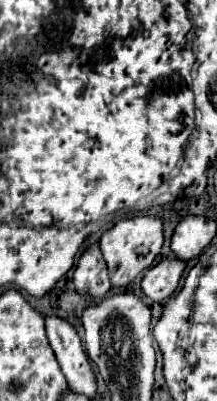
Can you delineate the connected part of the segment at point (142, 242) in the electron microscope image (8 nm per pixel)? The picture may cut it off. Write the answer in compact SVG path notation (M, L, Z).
M131 217L121 219L115 227L111 227L107 233L103 233L103 239L99 243L103 259L107 263L109 279L115 289L125 289L139 277L143 271L147 271L155 257L159 255L163 245L163 225L157 217Z

